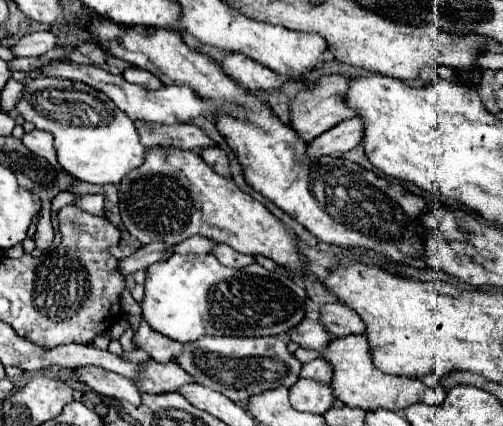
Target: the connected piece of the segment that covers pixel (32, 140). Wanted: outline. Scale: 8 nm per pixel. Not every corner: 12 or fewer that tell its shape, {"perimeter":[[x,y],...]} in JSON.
{"perimeter":[[47,131],[25,133],[23,143],[35,155],[45,157],[55,169],[53,135]]}

